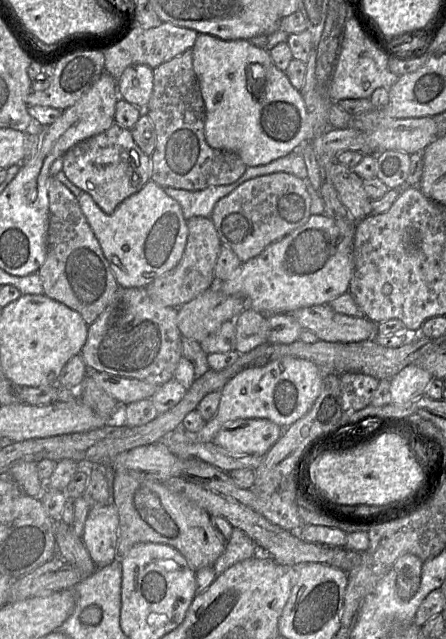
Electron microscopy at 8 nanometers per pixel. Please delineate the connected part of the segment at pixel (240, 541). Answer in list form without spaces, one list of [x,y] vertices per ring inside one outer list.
[[[234,528],[226,542],[225,551],[213,565],[216,576],[222,574],[232,565],[243,560],[267,554],[241,529]]]

